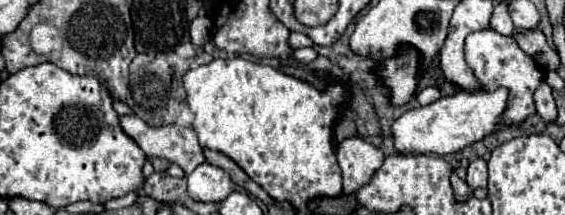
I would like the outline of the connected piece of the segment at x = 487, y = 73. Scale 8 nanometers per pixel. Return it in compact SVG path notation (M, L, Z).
M495 30L473 32L465 40L465 60L471 66L471 70L475 72L475 76L479 78L479 82L483 84L485 90L497 90L501 86L511 90L509 108L503 114L505 126L521 124L525 118L529 118L535 112L533 92L539 86L539 82L543 80L543 70L535 64L535 60L531 56L527 56L517 46L517 42L513 38L505 38L505 36L497 34Z

